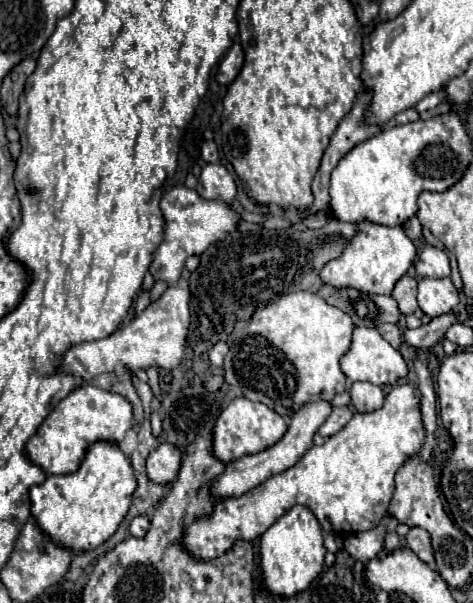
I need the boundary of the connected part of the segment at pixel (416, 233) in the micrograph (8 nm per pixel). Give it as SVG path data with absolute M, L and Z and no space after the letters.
M414 216L414 218L410 218L404 226L404 232L406 232L406 236L410 238L410 240L418 240L418 238L422 238L422 226L420 226L420 220Z

